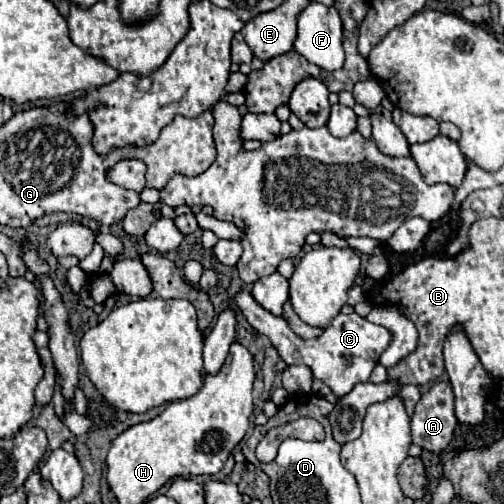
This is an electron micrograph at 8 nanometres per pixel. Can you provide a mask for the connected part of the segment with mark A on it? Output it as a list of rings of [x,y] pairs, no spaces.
[[[436,382],[416,404],[412,416],[414,444],[440,454],[454,438],[454,392],[448,382]]]

